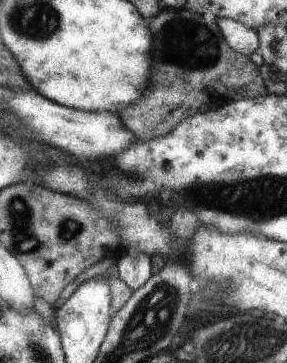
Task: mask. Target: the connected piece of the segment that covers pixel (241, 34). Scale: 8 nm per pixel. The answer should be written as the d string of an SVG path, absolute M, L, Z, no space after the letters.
M219 18L218 24L220 33L234 51L245 56L258 51L259 35L256 29L230 18Z

